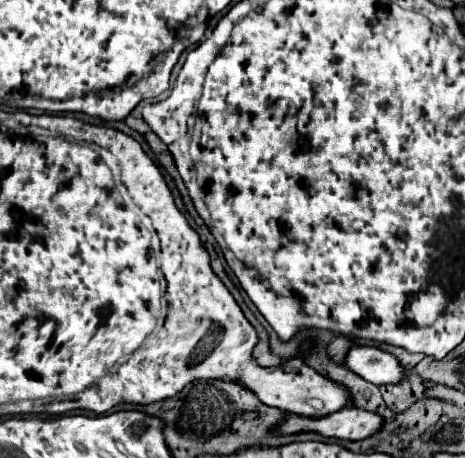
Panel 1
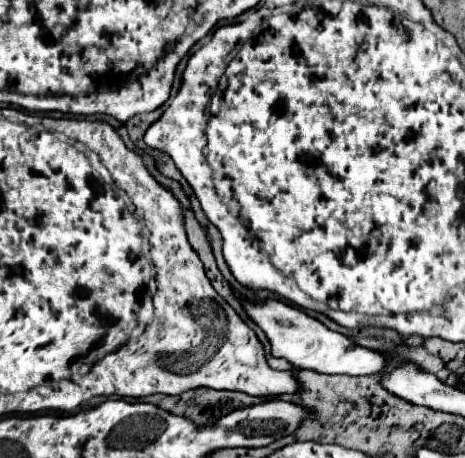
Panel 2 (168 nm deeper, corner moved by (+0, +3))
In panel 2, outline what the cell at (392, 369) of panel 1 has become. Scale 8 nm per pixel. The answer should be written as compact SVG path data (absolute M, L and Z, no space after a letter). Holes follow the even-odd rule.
M268 299L262 305L254 303L244 303L246 313L262 327L266 333L270 345L272 345L272 355L282 357L288 363L292 363L298 369L312 369L318 373L332 373L332 375L352 375L352 377L364 377L364 375L378 375L386 369L386 357L380 351L360 347L356 341L350 337L336 333L322 325L318 319L306 315L300 309L294 309L282 301L276 303L276 299Z

